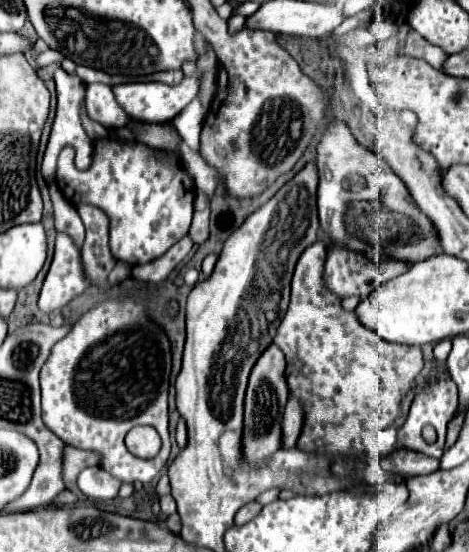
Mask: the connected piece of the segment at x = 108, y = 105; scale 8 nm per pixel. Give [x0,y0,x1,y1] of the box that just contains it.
[86,85,130,129]

